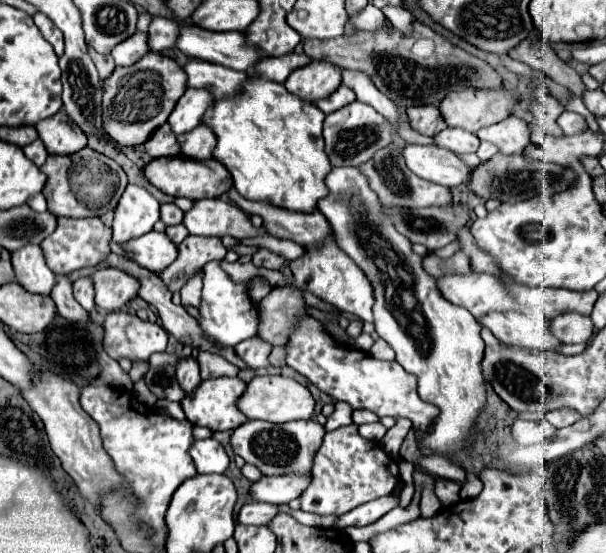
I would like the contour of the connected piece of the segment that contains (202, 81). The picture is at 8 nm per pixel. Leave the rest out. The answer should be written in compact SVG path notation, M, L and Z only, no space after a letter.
M192 59L184 65L186 73L186 85L194 89L208 89L214 99L232 97L242 89L242 83L246 81L244 71L228 69L218 63L206 63L202 59Z

